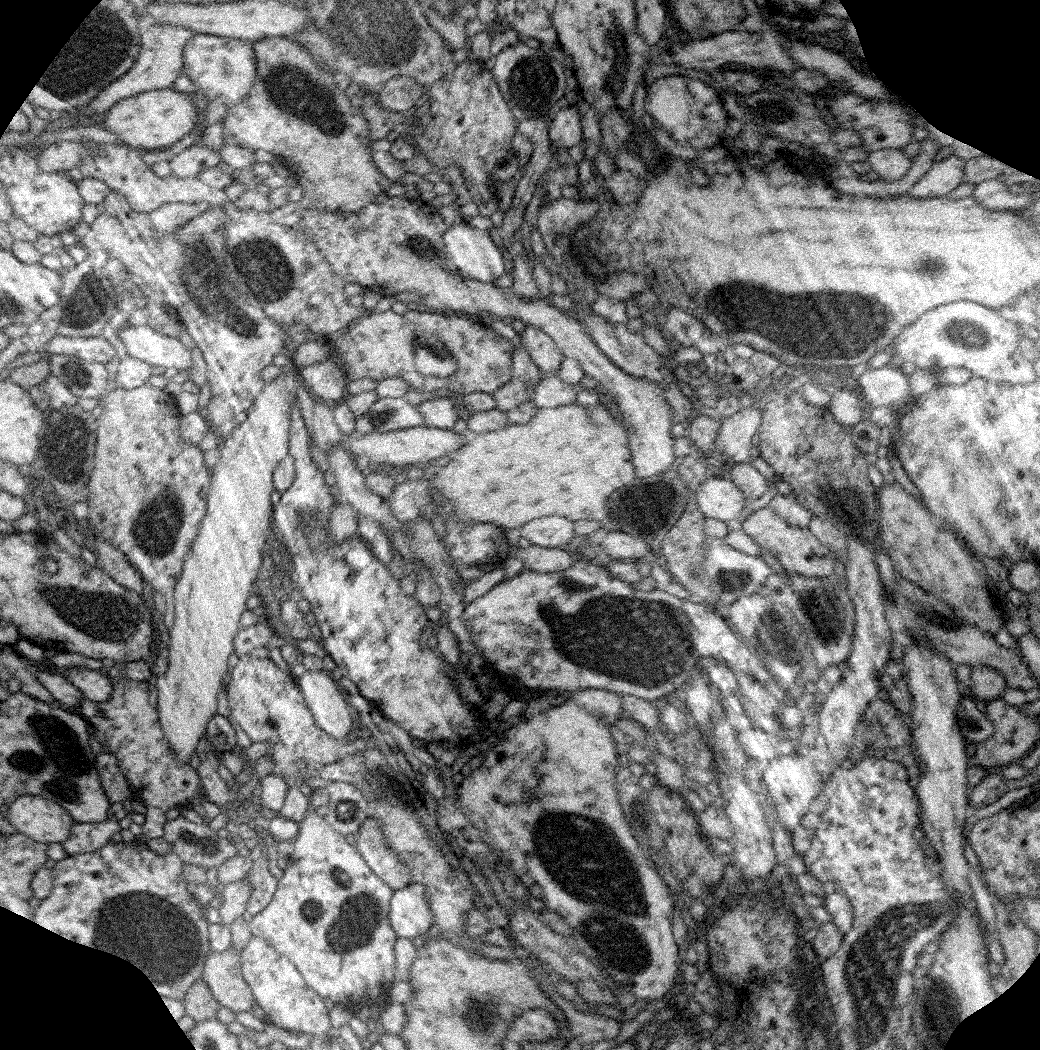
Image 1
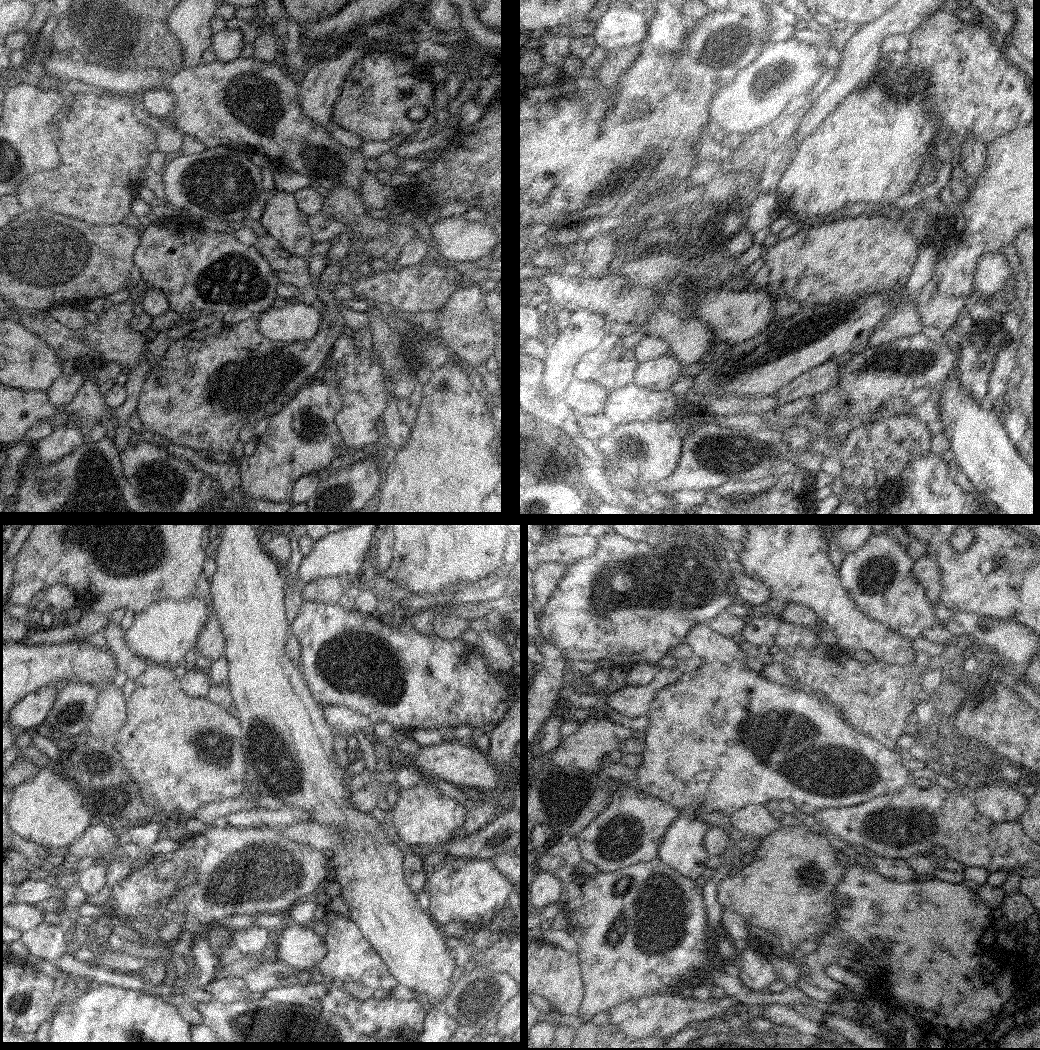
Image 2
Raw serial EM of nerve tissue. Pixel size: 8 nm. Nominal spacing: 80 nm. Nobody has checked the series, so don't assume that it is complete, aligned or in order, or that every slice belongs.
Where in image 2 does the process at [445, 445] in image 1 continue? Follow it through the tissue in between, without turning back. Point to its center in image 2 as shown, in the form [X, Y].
[346, 553]

